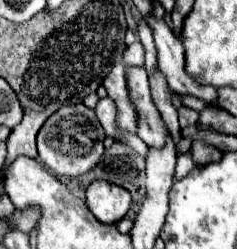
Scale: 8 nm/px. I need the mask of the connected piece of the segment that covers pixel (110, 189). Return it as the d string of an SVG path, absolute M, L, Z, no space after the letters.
M94 181L86 189L86 205L102 223L116 223L120 221L132 205L130 193L114 183L108 181Z

